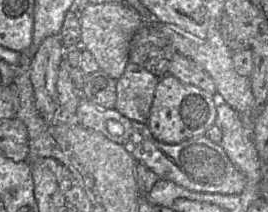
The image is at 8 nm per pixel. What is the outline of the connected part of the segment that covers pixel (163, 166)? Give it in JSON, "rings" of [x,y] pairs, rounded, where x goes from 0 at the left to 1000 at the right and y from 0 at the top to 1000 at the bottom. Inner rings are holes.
{"rings":[[[302,462],[280,538],[284,580],[381,627],[403,656],[455,684],[511,764],[582,816],[597,844],[631,849],[698,896],[761,910],[892,915],[918,873],[914,825],[869,774],[817,675],[791,670],[765,637],[716,646],[653,679],[590,665],[563,627],[545,580],[489,566],[455,542],[433,509],[392,509]]]}

